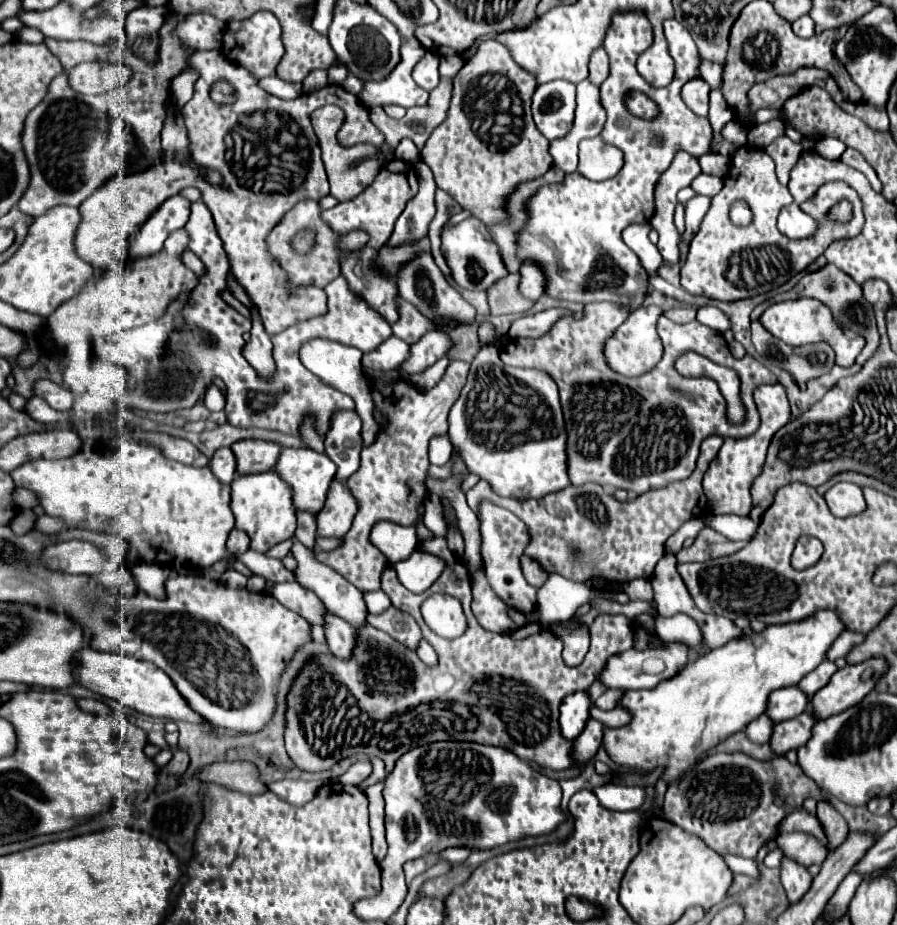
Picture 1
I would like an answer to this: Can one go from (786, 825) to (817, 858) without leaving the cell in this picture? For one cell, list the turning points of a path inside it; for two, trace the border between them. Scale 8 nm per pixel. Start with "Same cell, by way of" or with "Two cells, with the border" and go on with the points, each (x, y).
Two cells, with the border (780, 833), (791, 833), (794, 831), (809, 833), (815, 835), (817, 838), (820, 838), (820, 841), (826, 843)

